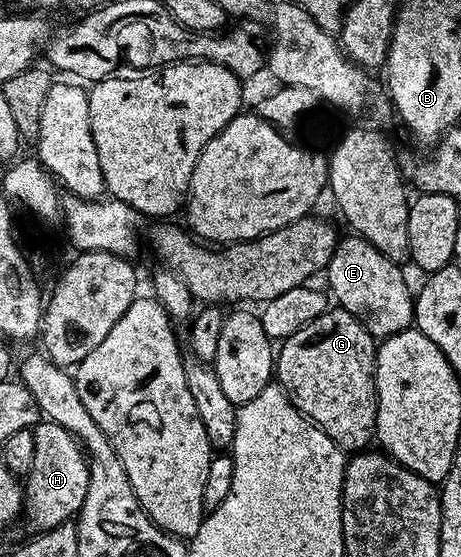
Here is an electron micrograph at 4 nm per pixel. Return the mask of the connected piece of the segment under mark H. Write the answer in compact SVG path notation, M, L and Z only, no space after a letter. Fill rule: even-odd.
M41 422L33 428L35 438L35 466L31 466L24 481L25 506L23 514L29 518L34 533L49 532L72 521L87 498L89 461L77 439L63 426Z

